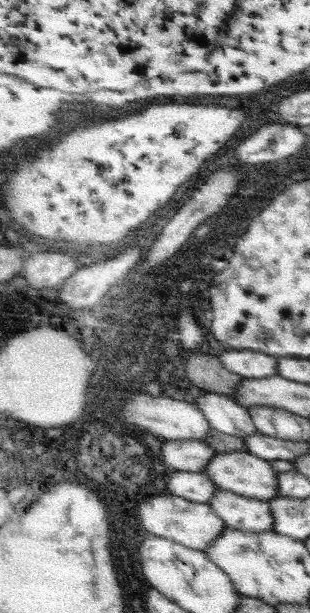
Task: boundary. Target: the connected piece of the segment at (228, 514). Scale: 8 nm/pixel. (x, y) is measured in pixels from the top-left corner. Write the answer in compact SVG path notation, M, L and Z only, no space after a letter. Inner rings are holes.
M213 489L211 499L205 503L215 511L215 515L225 523L225 527L245 531L245 533L261 533L269 531L273 525L273 517L269 505L255 499L245 499L223 489Z

